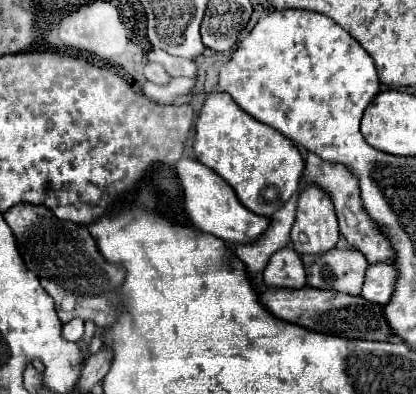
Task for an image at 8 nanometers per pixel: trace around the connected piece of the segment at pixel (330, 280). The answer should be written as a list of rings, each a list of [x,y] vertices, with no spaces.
[[[333,248],[325,254],[305,254],[301,260],[307,270],[307,286],[353,296],[361,294],[369,262],[357,250]]]

